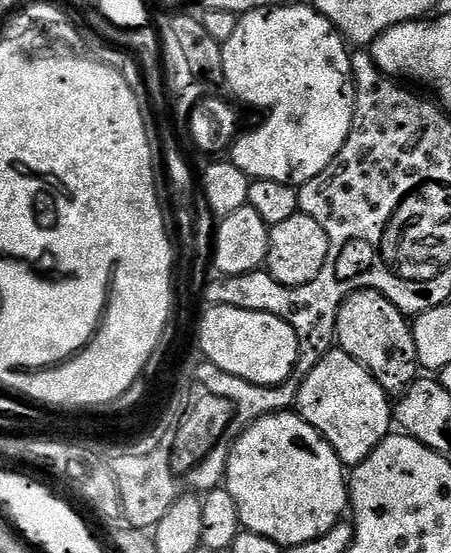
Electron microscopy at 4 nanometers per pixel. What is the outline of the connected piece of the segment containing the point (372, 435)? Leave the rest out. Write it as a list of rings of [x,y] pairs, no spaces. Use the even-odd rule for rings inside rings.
[[[333,350],[325,354],[301,384],[295,407],[307,424],[330,442],[345,466],[360,464],[394,428],[394,408],[389,393],[350,354]]]

